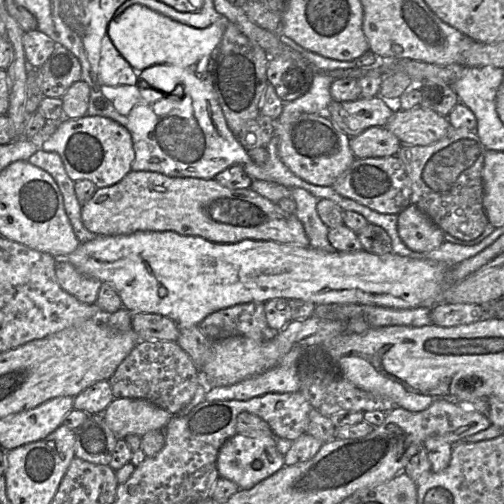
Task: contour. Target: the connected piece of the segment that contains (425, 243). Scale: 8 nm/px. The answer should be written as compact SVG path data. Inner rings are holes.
M410 205L397 216L399 237L410 250L430 252L445 242L444 232L418 207Z

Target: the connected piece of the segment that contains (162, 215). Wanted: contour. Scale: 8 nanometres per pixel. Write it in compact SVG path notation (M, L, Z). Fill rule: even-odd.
M130 171L118 183L98 188L81 207L81 220L87 230L97 235L128 235L137 231L172 231L182 236L198 236L207 241L232 244L242 240L274 241L309 247L302 223L295 214L283 211L277 203L250 188L230 189L215 179L169 177L152 171Z

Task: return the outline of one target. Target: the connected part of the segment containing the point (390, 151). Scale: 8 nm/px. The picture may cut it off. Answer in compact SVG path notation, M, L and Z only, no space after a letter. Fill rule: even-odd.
M373 126L350 138L355 158L396 156L402 143L386 127Z

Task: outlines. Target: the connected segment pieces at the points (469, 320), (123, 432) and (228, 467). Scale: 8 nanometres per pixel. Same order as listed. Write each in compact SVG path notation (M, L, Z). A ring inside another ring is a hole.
M440 303L432 308L430 318L435 326L469 326L486 319L486 310L480 305Z
M114 398L102 414L117 439L130 434L142 437L152 430L164 430L173 416L147 400L133 398Z
M236 433L220 448L217 456L217 470L220 477L236 483L241 490L254 487L284 466L284 455L278 452L276 437L271 434Z

